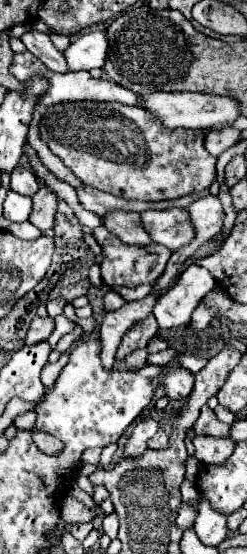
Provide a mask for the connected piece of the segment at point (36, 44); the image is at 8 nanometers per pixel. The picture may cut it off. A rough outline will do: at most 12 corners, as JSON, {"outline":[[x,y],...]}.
{"outline":[[46,33],[22,35],[26,49],[48,69],[66,71],[64,55]]}

